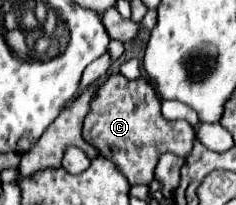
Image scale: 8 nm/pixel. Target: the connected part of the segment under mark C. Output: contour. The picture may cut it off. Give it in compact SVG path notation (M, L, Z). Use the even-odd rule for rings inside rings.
M123 74L111 76L99 86L91 112L83 124L83 138L105 156L111 158L117 168L127 176L129 184L151 184L153 170L163 152L179 152L187 158L195 144L195 130L185 120L169 122L161 116L161 100L153 86L145 80L127 80Z

